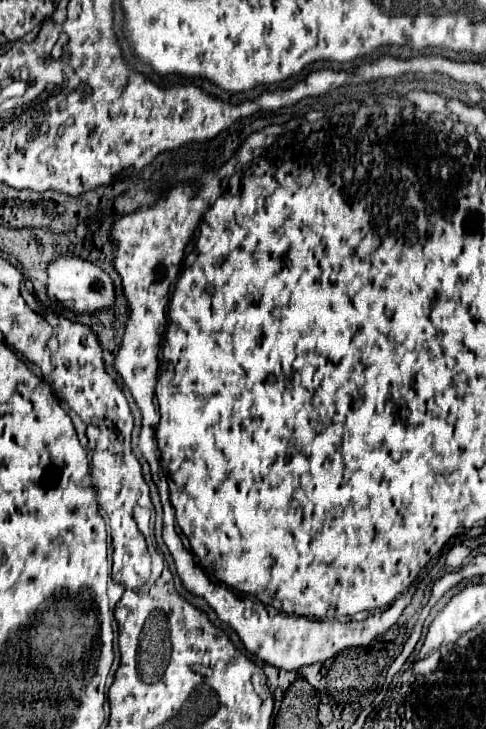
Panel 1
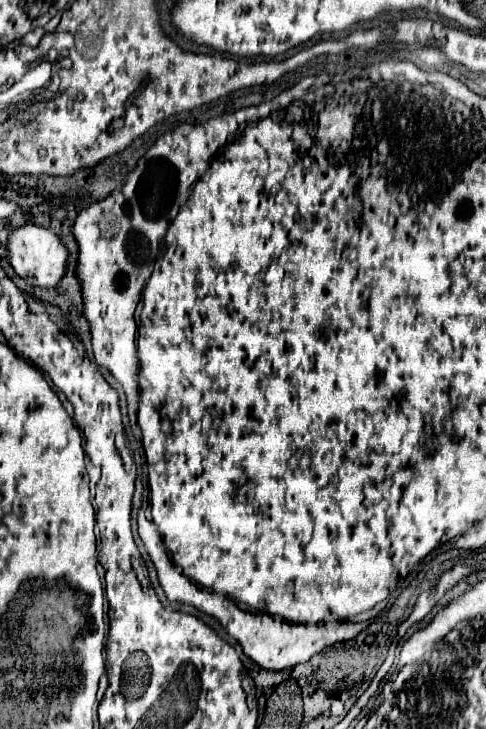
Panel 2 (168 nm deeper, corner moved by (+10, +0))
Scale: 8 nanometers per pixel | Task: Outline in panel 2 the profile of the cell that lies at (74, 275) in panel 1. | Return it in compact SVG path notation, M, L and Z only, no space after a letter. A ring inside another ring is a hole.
M25 222L19 228L11 230L9 236L7 236L5 254L7 254L7 260L13 266L13 270L27 284L55 288L57 282L65 274L65 264L67 264L67 250L65 250L65 246L59 242L59 238L51 230L47 230L43 226L37 226L37 224Z

